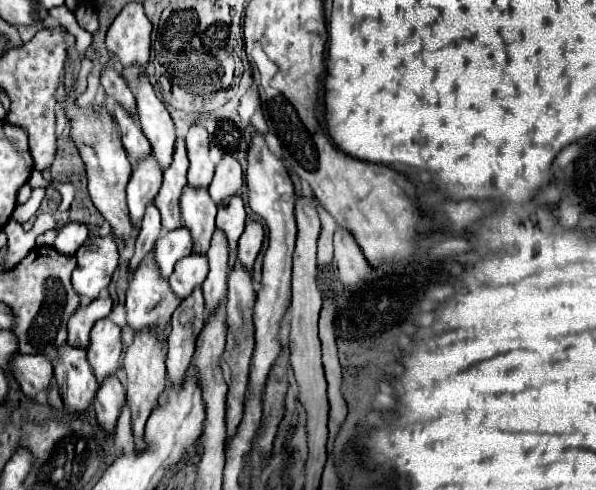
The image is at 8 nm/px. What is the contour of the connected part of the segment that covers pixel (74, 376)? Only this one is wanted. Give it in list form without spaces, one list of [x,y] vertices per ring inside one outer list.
[[[63,344],[53,358],[53,368],[65,410],[69,414],[85,412],[95,398],[95,388],[99,386],[87,362],[87,352]]]

